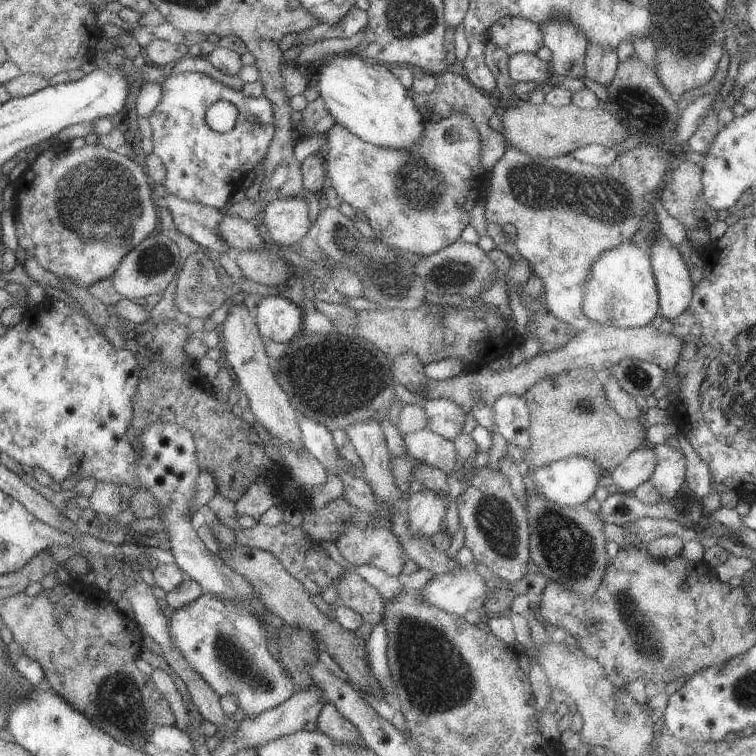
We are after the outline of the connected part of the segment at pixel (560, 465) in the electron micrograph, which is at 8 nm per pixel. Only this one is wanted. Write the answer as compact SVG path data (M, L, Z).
M572 455L527 471L527 481L536 488L536 492L546 500L550 500L552 504L560 504L560 506L578 506L586 503L597 490L601 476L600 466L592 458L582 455Z

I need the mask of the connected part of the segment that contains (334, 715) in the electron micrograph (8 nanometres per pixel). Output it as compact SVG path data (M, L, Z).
M327 703L319 713L317 720L317 729L326 734L328 738L336 740L338 744L356 744L356 746L367 746L364 743L361 732L350 722L346 720L336 706Z

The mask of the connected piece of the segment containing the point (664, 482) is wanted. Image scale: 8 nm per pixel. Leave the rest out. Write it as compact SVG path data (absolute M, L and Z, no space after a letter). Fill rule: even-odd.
M666 443L653 446L656 468L650 480L662 501L675 498L687 478L687 460L682 450Z

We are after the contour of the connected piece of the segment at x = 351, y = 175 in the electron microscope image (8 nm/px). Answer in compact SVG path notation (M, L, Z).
M454 112L452 116L444 118L440 121L425 121L426 134L422 134L422 138L418 142L414 142L414 146L410 150L390 150L390 148L382 148L382 146L374 146L364 142L351 134L342 124L334 124L325 135L328 138L328 145L324 151L325 172L327 174L328 185L335 189L335 192L340 196L342 202L348 203L352 206L356 212L364 212L367 223L370 224L376 235L376 239L380 242L384 242L384 245L390 246L394 249L401 249L402 251L408 251L420 255L432 255L439 252L444 248L450 246L461 240L461 234L463 230L470 225L470 217L472 216L472 210L476 206L476 202L479 200L480 191L479 188L483 186L486 181L486 173L482 170L482 162L480 162L480 150L482 150L482 144L480 144L480 136L478 136L478 130L476 130L476 124L472 122L472 118L468 114L462 114L462 112Z

